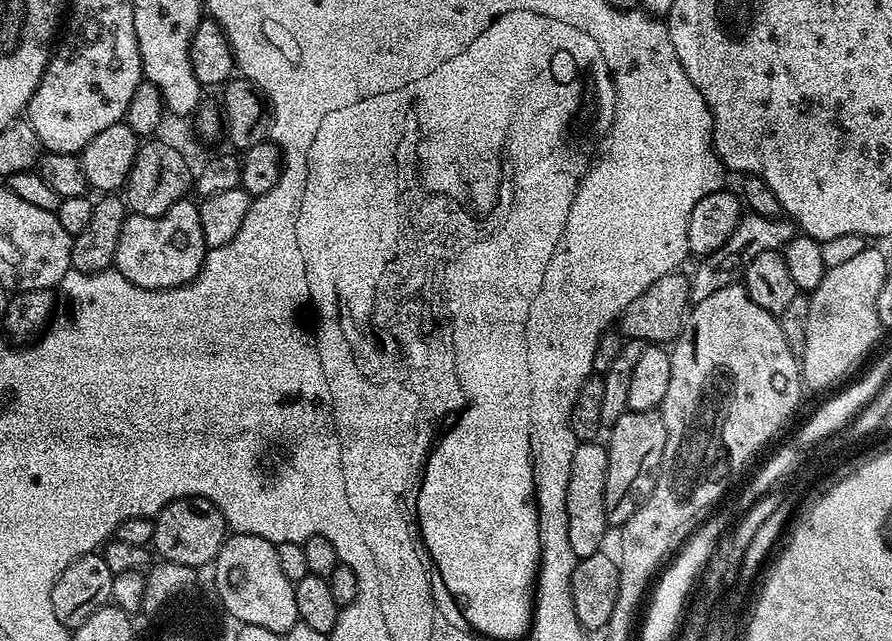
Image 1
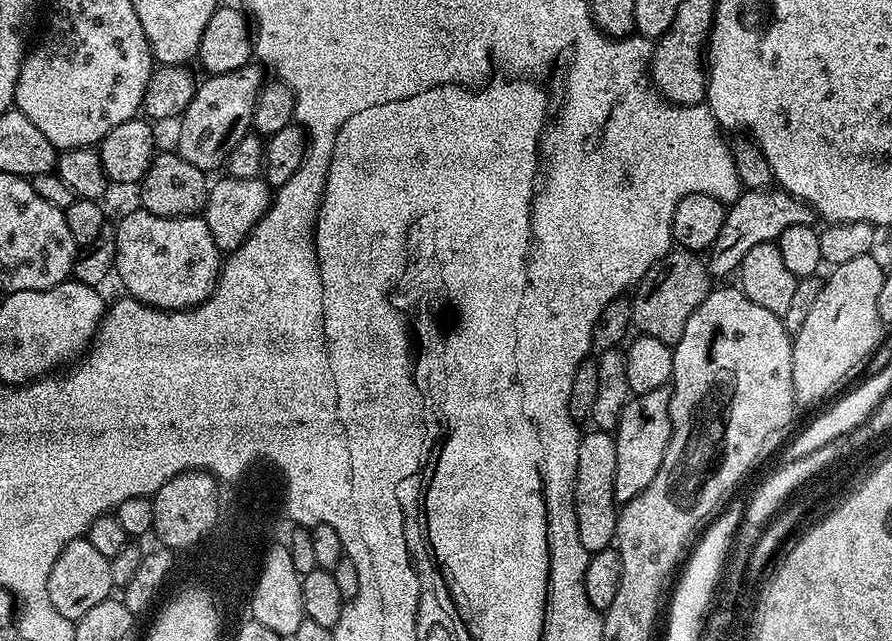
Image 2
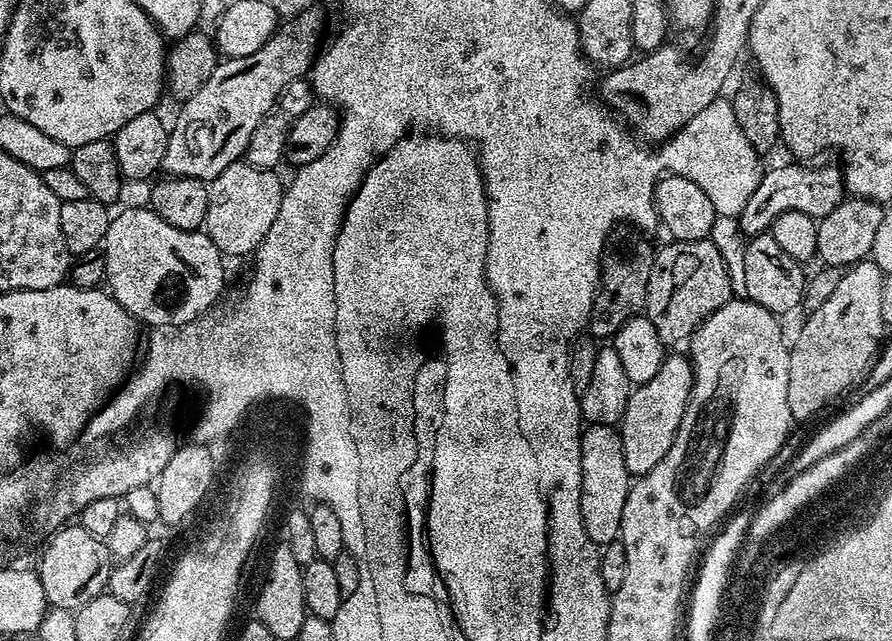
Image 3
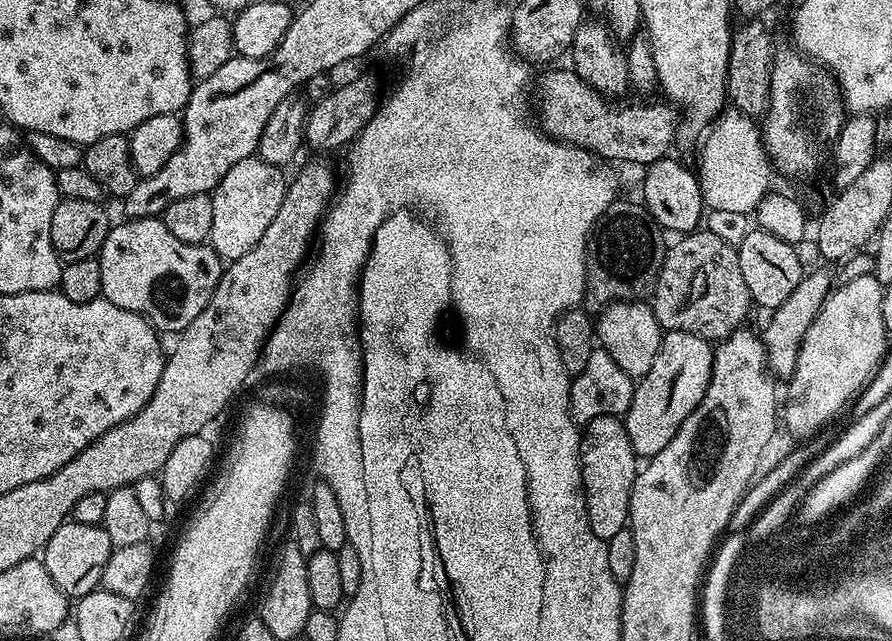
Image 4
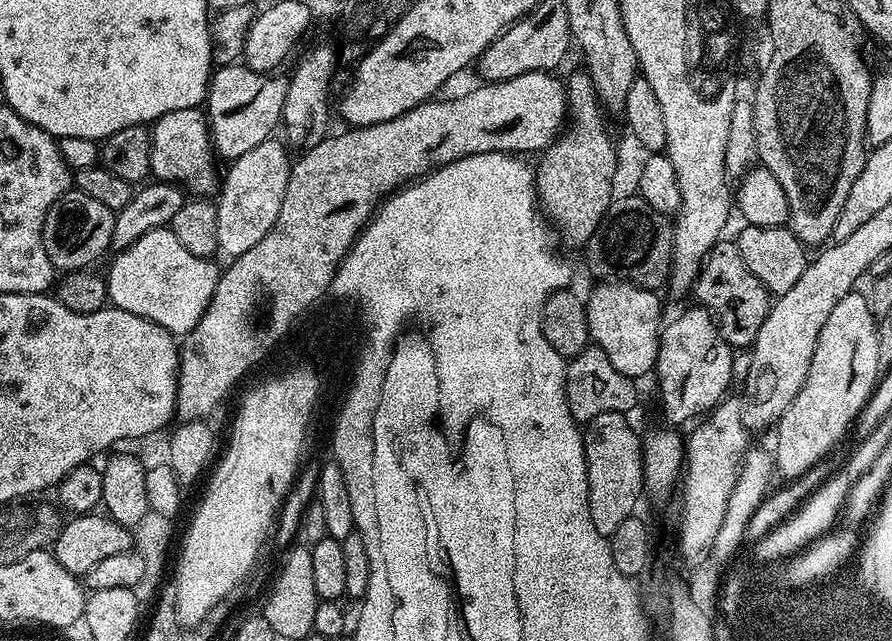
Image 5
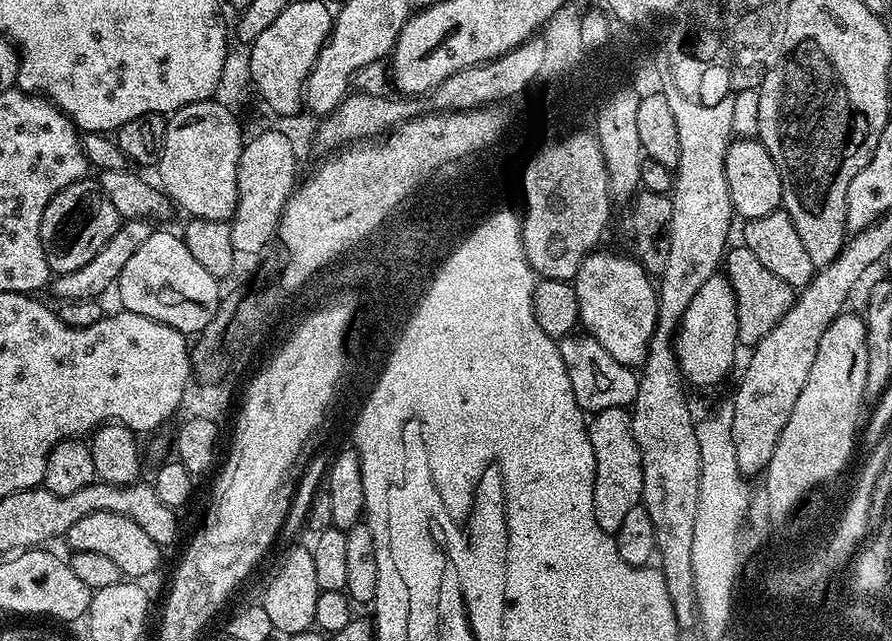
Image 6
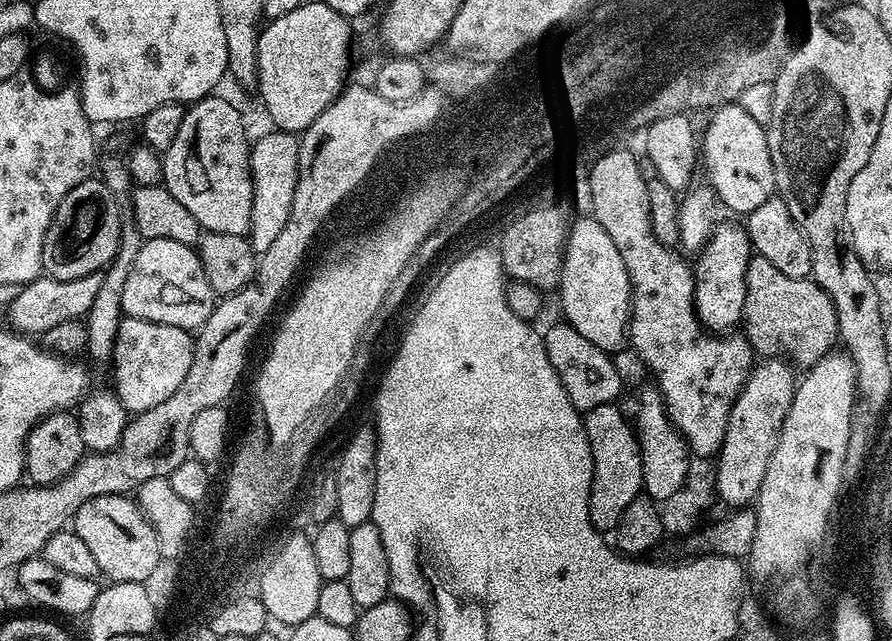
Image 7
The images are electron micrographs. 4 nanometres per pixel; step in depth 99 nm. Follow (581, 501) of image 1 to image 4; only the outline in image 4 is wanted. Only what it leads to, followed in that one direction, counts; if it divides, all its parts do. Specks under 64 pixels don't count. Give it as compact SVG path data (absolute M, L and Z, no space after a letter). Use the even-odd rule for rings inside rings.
M603 416L602 418L594 418L589 424L583 425L580 433L580 473L584 483L586 514L590 522L590 530L594 530L594 534L605 542L614 538L614 534L618 534L618 530L628 526L630 490L634 486L637 471L638 457L636 451L630 446L630 438L626 434L626 426L621 417Z

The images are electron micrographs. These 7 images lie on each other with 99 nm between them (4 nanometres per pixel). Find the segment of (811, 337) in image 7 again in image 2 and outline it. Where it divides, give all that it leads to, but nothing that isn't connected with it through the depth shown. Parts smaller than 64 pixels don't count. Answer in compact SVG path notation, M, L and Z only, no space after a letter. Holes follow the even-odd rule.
M673 250L645 274L631 297L632 323L637 333L658 338L658 342L674 346L686 330L686 322L710 291L707 263L697 253Z

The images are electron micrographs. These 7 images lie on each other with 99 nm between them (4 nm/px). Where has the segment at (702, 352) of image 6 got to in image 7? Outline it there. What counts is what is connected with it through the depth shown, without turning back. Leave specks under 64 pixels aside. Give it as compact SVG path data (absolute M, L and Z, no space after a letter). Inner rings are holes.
M736 224L715 229L694 260L696 278L696 316L707 331L724 334L741 323L746 302L746 270L754 253L748 233Z

